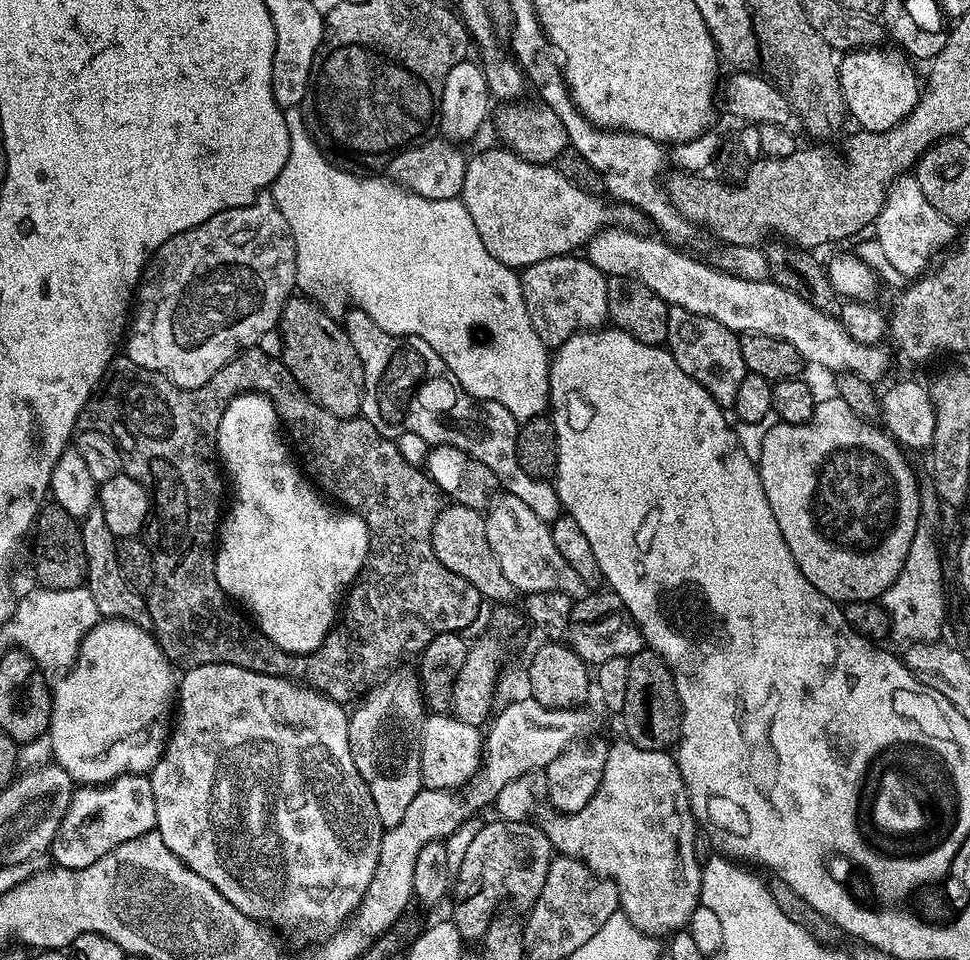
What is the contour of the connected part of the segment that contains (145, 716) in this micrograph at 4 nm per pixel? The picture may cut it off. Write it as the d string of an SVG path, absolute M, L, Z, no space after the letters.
M101 618L82 638L76 660L52 688L49 735L53 761L82 786L106 784L126 773L145 775L160 761L173 725L178 676L149 629L129 620Z

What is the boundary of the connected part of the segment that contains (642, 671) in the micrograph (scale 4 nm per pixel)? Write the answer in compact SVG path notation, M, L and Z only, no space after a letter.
M645 650L628 657L630 679L626 682L626 702L623 735L646 750L663 752L671 749L680 739L680 699L674 686L672 671L657 652Z

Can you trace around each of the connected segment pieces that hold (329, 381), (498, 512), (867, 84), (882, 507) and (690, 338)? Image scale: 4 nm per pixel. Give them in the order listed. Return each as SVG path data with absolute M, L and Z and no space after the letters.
M293 294L284 303L278 325L280 340L284 343L284 365L290 374L294 374L306 395L322 410L332 416L359 417L364 397L364 371L358 350L354 350L354 342L350 342L343 323L308 299L312 298Z
M500 494L492 500L484 516L486 538L490 541L490 550L494 550L494 558L498 558L498 566L510 586L517 593L561 592L576 598L585 591L586 585L578 578L578 573L558 554L554 546L551 527L522 502L522 498L514 498Z
M880 46L853 48L845 51L838 60L840 94L844 98L847 115L851 119L853 116L860 123L859 127L865 132L885 132L898 126L898 122L905 120L910 110L914 110L914 106L920 101L922 84L919 79L916 81L915 72L908 68L909 61L903 55L895 56L892 52L883 52L884 50Z
M832 394L829 400L822 399L815 405L813 416L804 424L790 425L779 422L762 438L762 446L758 467L762 478L762 490L766 490L766 498L770 502L770 510L774 510L774 518L778 522L778 530L782 530L782 538L786 538L786 546L790 546L790 554L794 554L794 562L798 562L798 570L822 594L831 600L847 602L849 600L879 601L884 591L898 578L902 566L906 562L906 554L910 554L910 542L917 528L922 524L920 510L920 485L918 476L912 473L908 465L905 449L883 427L875 428L865 417L854 414L850 406L841 400L839 395Z
M669 307L666 347L674 362L678 362L678 366L682 366L682 370L686 370L686 374L690 374L690 378L694 378L694 382L698 382L698 386L702 386L702 390L706 390L706 394L710 394L720 408L734 408L739 386L749 373L746 362L742 362L742 346L737 333L731 332L714 318Z

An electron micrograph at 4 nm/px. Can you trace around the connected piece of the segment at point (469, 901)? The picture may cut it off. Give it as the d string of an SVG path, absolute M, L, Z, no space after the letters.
M528 818L523 820L493 819L489 824L481 823L477 827L474 842L470 842L466 854L462 854L460 867L454 872L454 887L450 892L450 901L452 900L450 919L456 925L456 929L460 931L461 937L468 942L471 940L476 942L484 937L487 927L490 926L490 922L501 907L499 904L503 900L517 904L521 910L532 907L538 894L542 894L542 886L546 886L546 870L554 855L550 838L540 828L539 823Z

